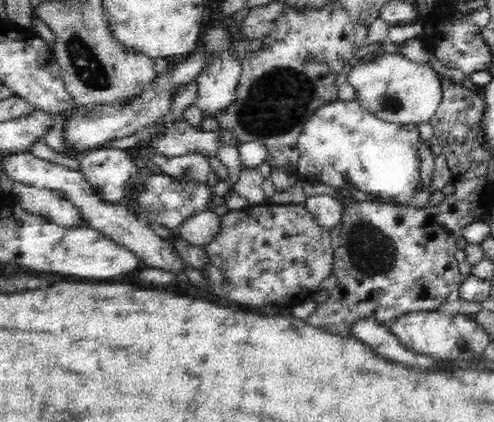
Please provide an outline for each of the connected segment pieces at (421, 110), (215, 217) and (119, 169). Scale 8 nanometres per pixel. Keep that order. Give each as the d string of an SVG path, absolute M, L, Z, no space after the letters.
M400 51L355 60L343 81L356 89L356 99L363 109L392 124L428 122L442 102L442 77L430 66L410 61Z
M197 212L194 216L187 218L177 232L186 242L192 246L204 247L210 244L216 234L220 232L221 216L212 212Z
M100 146L80 156L80 171L86 180L94 187L97 195L110 204L122 203L128 194L126 182L129 182L132 172L135 170L134 162L126 150Z

